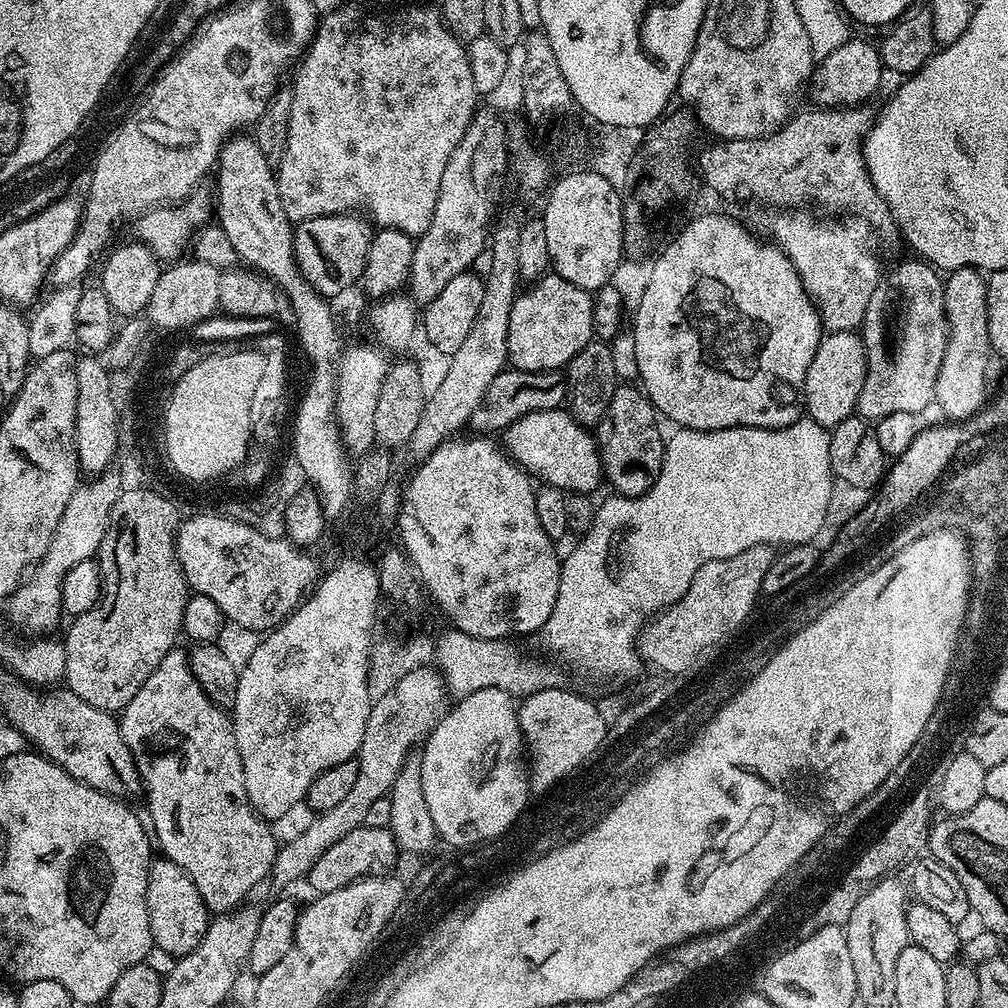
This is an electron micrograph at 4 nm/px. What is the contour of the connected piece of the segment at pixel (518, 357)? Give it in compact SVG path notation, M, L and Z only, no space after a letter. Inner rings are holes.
M544 274L531 285L529 292L521 291L510 310L508 335L508 364L519 372L555 372L563 369L594 338L592 313L593 293L566 282L555 274Z

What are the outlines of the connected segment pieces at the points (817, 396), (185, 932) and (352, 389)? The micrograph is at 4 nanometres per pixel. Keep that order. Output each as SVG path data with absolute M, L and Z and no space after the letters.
M859 331L828 332L823 337L814 354L814 362L810 362L810 370L806 370L806 382L802 393L802 404L806 409L807 419L818 422L826 429L833 429L846 417L856 412L858 394L862 394L862 382L866 378L868 355L864 349L864 338Z
M156 858L148 869L148 889L146 890L146 910L150 914L150 930L153 945L166 950L174 958L190 954L202 942L208 929L210 913L198 894L198 886L192 879L167 858Z
M356 344L345 351L338 361L336 385L336 421L345 449L359 458L376 444L374 413L378 410L378 394L386 378L390 360L387 360L372 344Z

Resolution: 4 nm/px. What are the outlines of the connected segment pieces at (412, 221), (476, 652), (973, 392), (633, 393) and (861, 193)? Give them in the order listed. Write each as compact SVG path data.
M412 4L409 8L398 9L397 12L363 12L360 8L336 8L325 16L323 13L322 19L316 25L312 43L308 45L308 50L299 61L295 72L296 81L291 81L290 84L292 105L290 126L286 134L286 150L275 169L276 185L288 219L299 222L343 212L352 214L359 210L366 214L373 225L402 230L402 234L418 238L430 226L430 218L434 218L434 206L438 202L442 174L446 174L446 162L450 162L450 154L458 146L458 142L462 142L472 121L472 115L478 107L465 41L460 40L445 26L439 7L427 8L424 4Z
M447 631L440 637L435 637L434 664L444 679L447 691L453 697L463 698L483 688L497 688L513 698L523 698L543 688L561 687L562 680L558 669L551 668L540 660L523 656L512 645L515 643L507 639L479 640L464 632Z
M956 268L944 280L944 313L948 319L948 341L938 370L935 403L952 422L964 422L986 404L988 356L993 355L986 326L986 276L974 268Z
M617 385L606 414L596 428L601 469L615 493L636 497L643 496L652 488L664 460L666 443L663 434L660 434L657 418L655 408L637 385Z
M868 106L812 111L816 112L797 111L784 127L767 136L757 136L755 140L720 140L701 152L699 149L699 179L728 200L737 196L740 200L776 204L772 206L784 210L813 204L828 212L845 208L856 218L868 218L864 216L881 211L882 201L864 165L862 147L874 123L874 112Z

